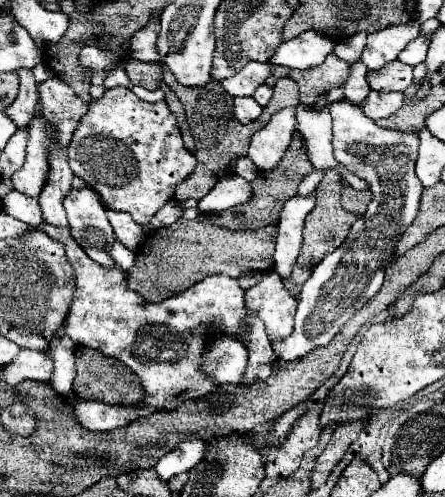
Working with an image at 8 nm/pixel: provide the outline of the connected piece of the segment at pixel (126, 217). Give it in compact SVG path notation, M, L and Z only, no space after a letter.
M106 208L106 214L108 214L108 220L114 228L114 234L116 238L132 252L138 252L138 246L142 246L142 243L145 241L146 236L142 232L142 227L139 224L136 224L132 220L130 214L126 212L116 212L116 210L110 210Z

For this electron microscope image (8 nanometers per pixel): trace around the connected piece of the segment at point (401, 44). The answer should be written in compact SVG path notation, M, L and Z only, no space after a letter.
M416 20L406 22L402 26L388 26L374 34L368 34L366 48L362 52L362 62L370 72L384 68L394 62L398 54L420 34L420 24Z

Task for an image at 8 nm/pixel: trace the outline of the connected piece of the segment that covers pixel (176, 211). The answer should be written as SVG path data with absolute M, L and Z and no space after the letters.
M170 200L164 208L160 208L160 210L158 210L158 214L150 220L150 224L152 224L154 228L170 226L170 224L174 224L180 216L182 216L182 210L180 210L180 208L176 208L176 200Z

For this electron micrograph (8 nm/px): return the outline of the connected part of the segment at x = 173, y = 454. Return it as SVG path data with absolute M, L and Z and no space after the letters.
M186 438L182 446L176 446L170 450L170 454L164 454L162 460L156 464L156 472L162 480L170 480L172 476L178 476L182 472L188 472L192 466L196 466L204 456L206 442L198 442L198 438Z

